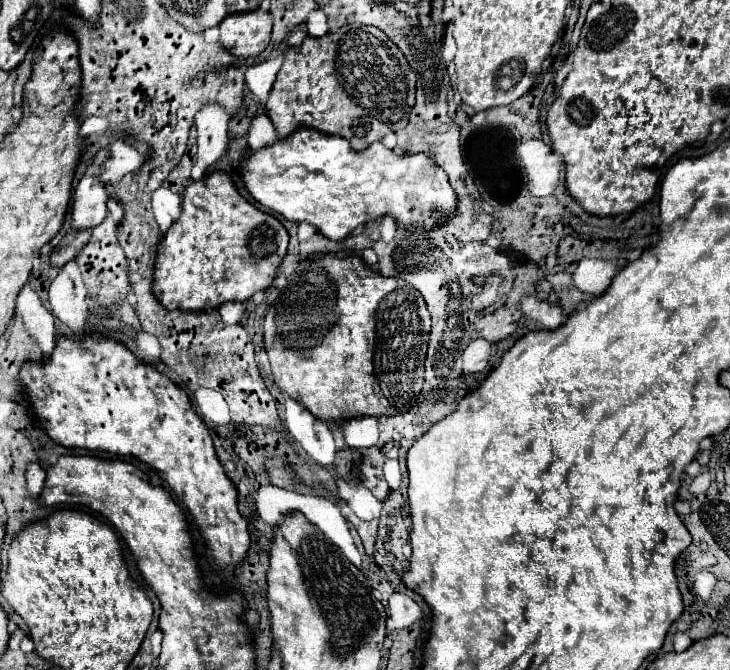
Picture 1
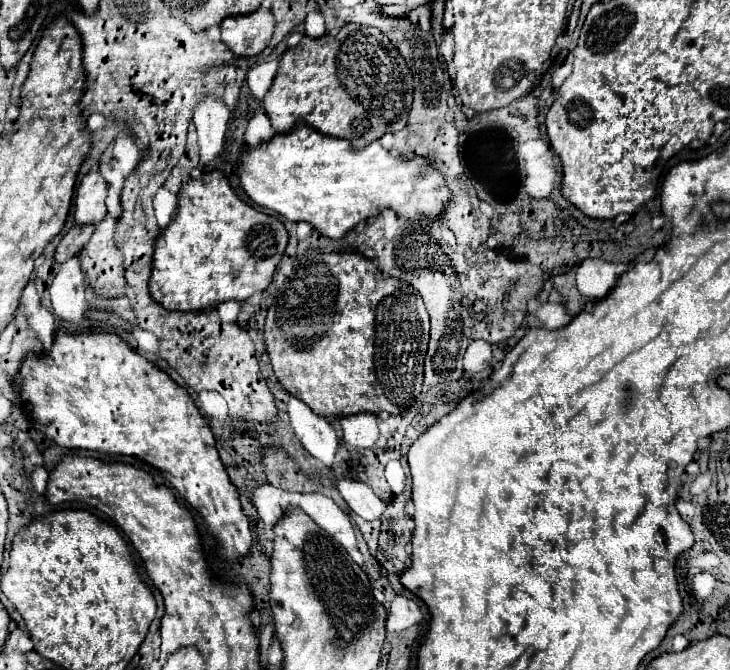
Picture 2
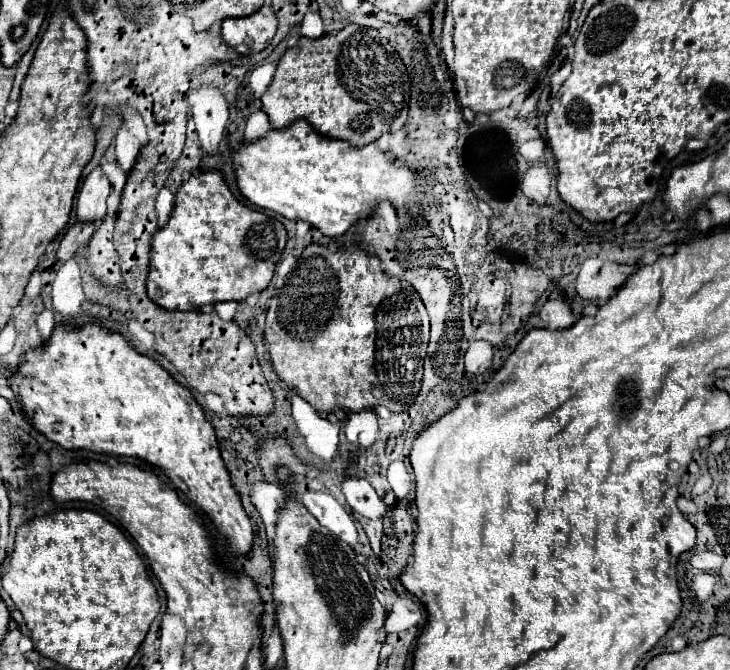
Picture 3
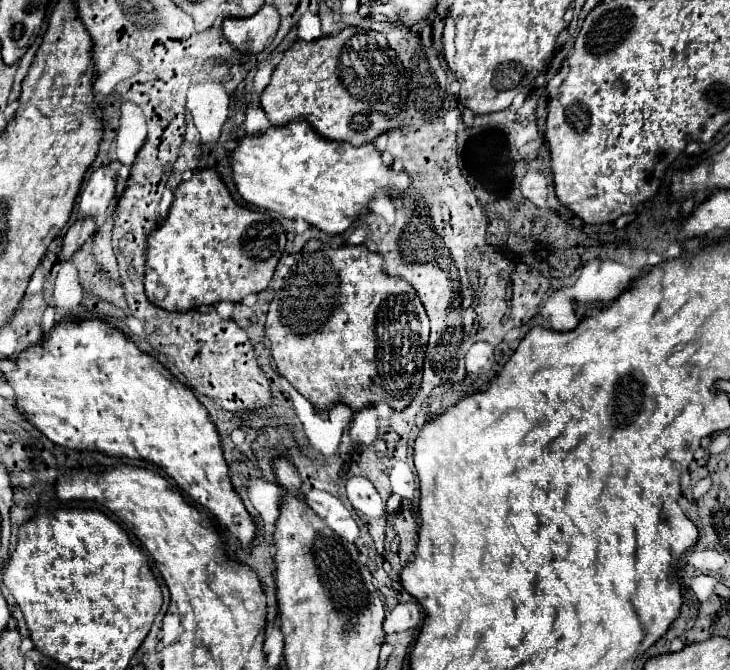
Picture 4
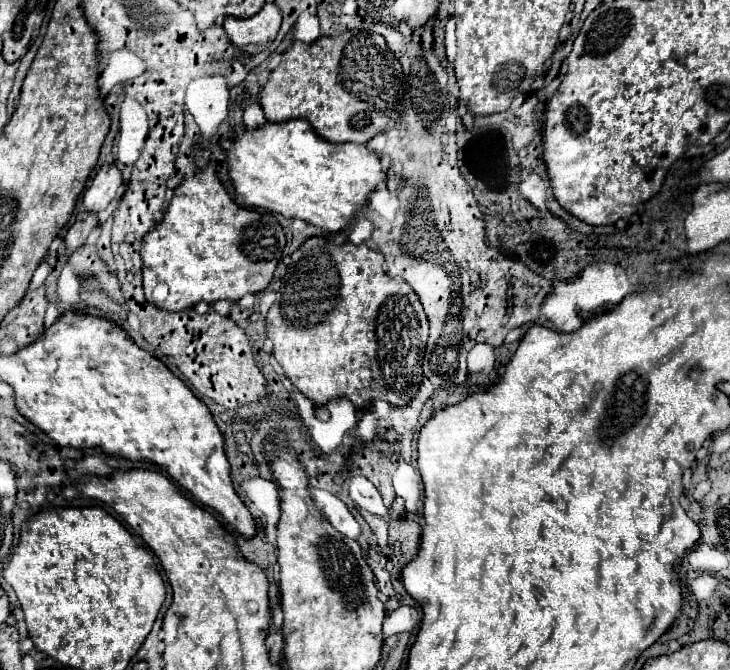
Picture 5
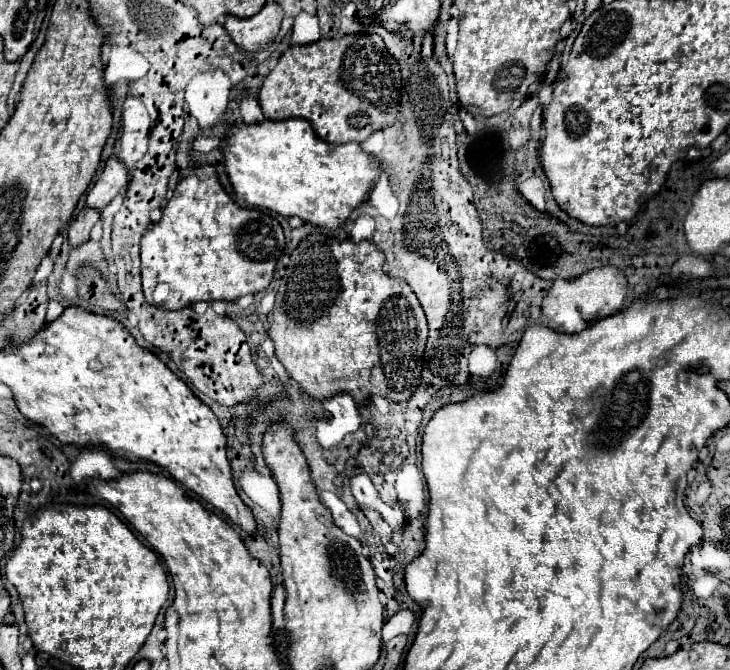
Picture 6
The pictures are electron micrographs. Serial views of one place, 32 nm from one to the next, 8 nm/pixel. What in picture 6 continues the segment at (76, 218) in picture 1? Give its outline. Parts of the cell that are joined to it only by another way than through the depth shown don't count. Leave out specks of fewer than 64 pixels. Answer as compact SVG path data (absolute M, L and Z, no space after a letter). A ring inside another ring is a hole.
M110 156L106 162L104 172L98 176L96 184L90 188L88 196L86 196L86 206L90 208L98 208L104 210L108 206L108 202L122 190L126 188L130 182L128 176L128 168L122 164L122 160L118 156Z

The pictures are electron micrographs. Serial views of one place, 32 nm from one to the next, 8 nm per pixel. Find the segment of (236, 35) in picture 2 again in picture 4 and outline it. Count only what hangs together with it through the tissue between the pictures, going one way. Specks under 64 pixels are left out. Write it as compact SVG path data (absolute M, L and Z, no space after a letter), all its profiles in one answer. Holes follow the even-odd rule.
M266 4L250 18L226 18L222 30L228 42L240 50L258 54L274 40L280 26L280 14L272 4Z

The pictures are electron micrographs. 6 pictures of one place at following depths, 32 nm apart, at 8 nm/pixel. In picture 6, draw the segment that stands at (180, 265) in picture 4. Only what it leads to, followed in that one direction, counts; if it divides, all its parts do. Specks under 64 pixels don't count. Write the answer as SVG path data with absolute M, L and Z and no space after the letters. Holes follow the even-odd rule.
M210 164L198 166L194 174L182 178L172 198L162 208L160 222L152 224L140 242L142 288L150 304L166 310L180 310L200 300L236 300L244 294L256 294L268 288L274 266L284 250L284 232L276 218L258 208L240 208L220 186Z

